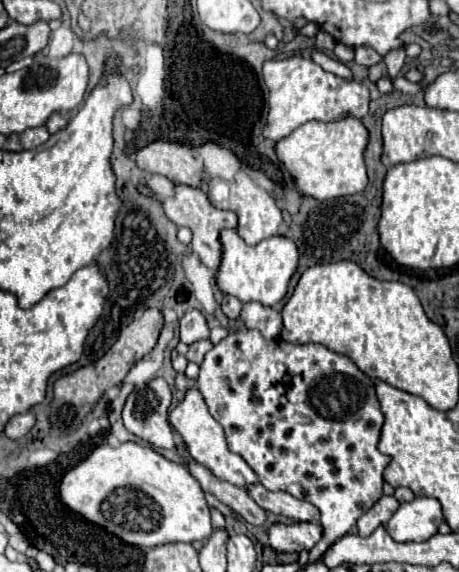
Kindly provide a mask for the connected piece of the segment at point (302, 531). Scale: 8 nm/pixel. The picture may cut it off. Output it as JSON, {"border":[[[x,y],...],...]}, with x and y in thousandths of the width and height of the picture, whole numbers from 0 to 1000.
{"border":[[[682,911],[595,914],[586,921],[586,953],[599,963],[660,963],[682,960],[704,935],[704,921]]]}

